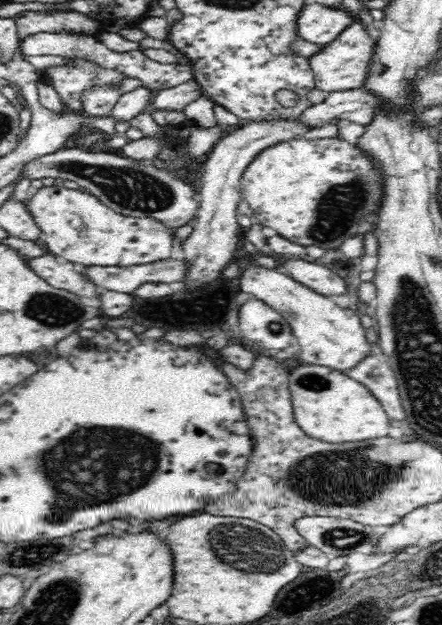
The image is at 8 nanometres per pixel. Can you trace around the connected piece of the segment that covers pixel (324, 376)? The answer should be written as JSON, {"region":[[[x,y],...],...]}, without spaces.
{"region":[[[305,366],[289,370],[289,388],[295,422],[317,440],[333,444],[353,443],[387,436],[391,419],[380,402],[357,380],[327,366]]]}

